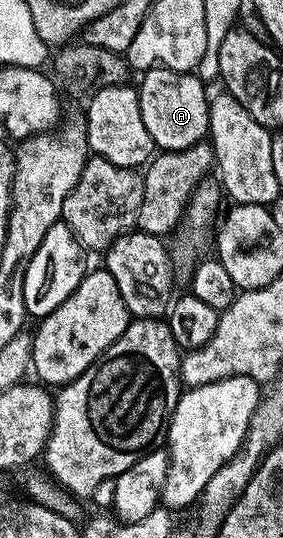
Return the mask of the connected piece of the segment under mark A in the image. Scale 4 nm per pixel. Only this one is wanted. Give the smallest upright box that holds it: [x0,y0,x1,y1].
[138,68,209,151]

